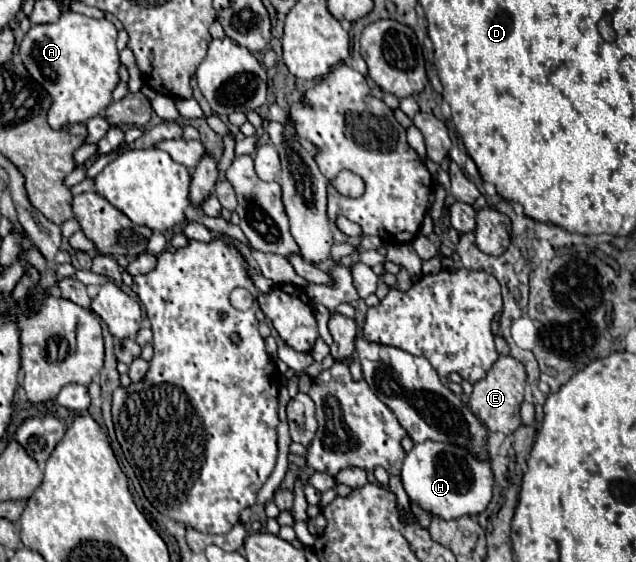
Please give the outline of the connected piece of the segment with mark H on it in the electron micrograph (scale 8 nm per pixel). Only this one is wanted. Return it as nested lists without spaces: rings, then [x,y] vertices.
[[[426,440],[414,444],[414,448],[406,454],[402,464],[402,484],[410,500],[422,510],[430,512],[430,516],[456,520],[462,516],[478,516],[486,510],[492,498],[494,472],[490,458],[480,460],[462,446]]]

